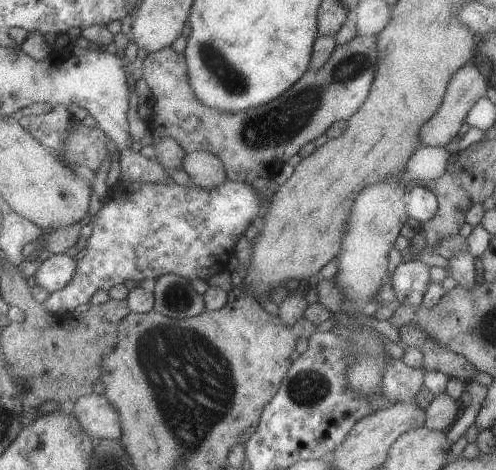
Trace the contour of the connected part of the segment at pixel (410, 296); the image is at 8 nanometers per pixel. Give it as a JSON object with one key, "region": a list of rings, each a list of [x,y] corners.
{"region":[[[419,261],[400,262],[393,270],[391,290],[400,305],[419,305],[429,286],[429,269]]]}

